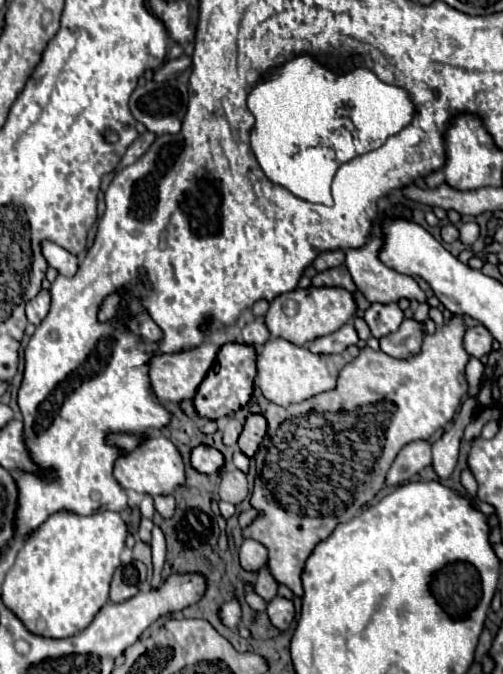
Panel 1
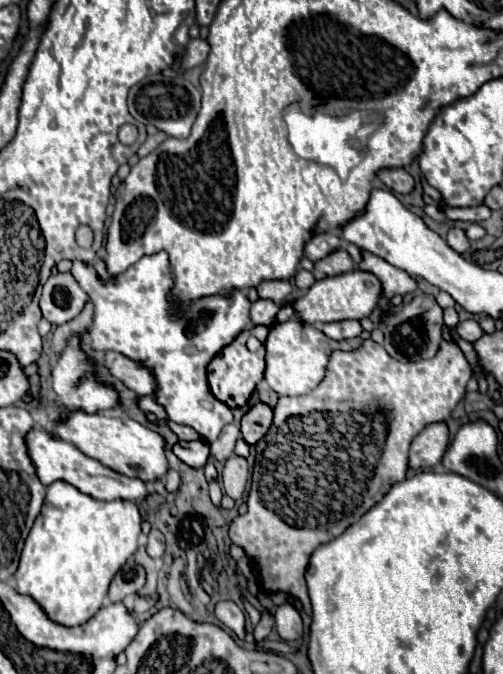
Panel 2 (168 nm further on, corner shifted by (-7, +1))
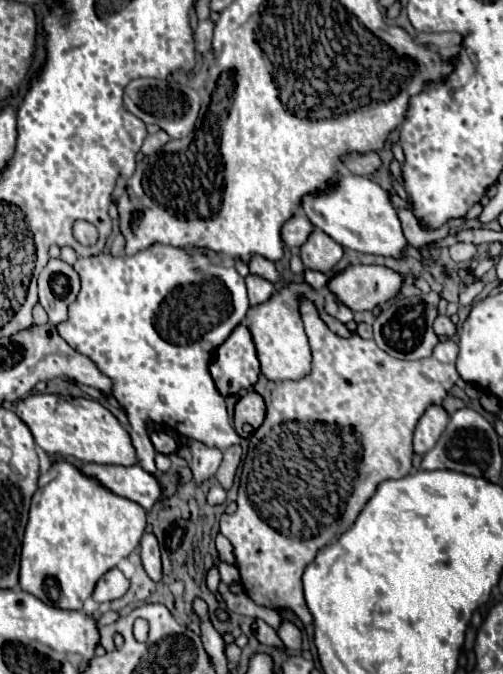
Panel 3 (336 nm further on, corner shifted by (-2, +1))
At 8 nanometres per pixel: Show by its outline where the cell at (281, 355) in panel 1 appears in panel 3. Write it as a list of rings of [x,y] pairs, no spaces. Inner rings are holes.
[[[305,281],[287,283],[285,287],[275,291],[267,301],[249,307],[249,311],[247,311],[245,319],[243,319],[243,325],[247,325],[247,329],[253,335],[253,343],[255,343],[255,349],[257,349],[259,363],[261,363],[261,373],[267,379],[275,381],[275,383],[285,381],[285,379],[305,377],[309,373],[309,369],[311,369],[311,349],[307,345],[307,335],[305,335],[305,329],[303,329],[303,321],[299,317],[299,299],[297,299],[297,295],[303,293],[303,291],[307,291],[309,297],[313,301],[317,301],[315,305],[320,317],[329,325],[329,329],[333,333],[337,333],[341,337],[351,335],[341,321],[327,315],[324,309],[325,298],[322,294],[309,287],[309,285],[305,285]]]

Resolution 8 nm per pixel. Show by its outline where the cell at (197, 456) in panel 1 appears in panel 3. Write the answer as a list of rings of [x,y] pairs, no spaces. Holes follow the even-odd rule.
[[[161,429],[151,431],[151,443],[153,443],[153,447],[155,447],[159,453],[165,453],[165,455],[175,453],[175,449],[179,447],[179,443],[177,443],[169,433],[165,433],[165,431],[161,431]]]

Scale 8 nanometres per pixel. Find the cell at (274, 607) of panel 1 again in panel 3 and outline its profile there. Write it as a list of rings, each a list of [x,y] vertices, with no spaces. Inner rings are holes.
[[[283,621],[277,633],[279,633],[279,637],[281,637],[281,641],[285,643],[287,649],[293,649],[293,651],[301,649],[301,631],[293,623]]]

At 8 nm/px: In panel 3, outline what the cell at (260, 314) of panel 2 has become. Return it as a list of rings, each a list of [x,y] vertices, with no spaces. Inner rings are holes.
[[[249,273],[249,275],[245,277],[245,281],[247,281],[247,291],[249,291],[249,301],[251,301],[251,305],[257,305],[257,303],[267,301],[267,297],[271,297],[271,293],[275,291],[273,283],[267,281],[267,279],[263,279],[263,277],[259,277],[259,275]]]

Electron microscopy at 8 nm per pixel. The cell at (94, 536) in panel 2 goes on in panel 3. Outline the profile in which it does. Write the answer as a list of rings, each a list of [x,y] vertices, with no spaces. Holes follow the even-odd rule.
[[[55,461],[39,475],[23,537],[19,585],[43,603],[79,611],[101,575],[125,559],[145,531],[145,509],[103,487],[69,461]]]

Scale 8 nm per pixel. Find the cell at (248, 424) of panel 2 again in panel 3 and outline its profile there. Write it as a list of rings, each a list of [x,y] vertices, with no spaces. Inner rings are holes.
[[[251,389],[235,405],[235,431],[241,437],[249,437],[255,429],[259,429],[263,417],[265,417],[263,397]]]

